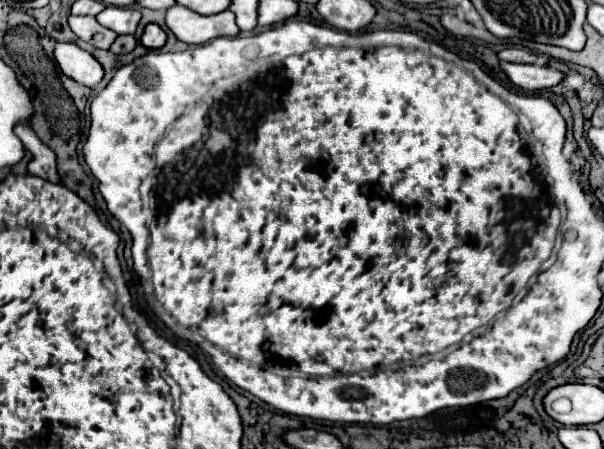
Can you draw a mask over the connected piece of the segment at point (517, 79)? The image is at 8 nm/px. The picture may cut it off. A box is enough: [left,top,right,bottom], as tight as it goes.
[501,63,565,91]

